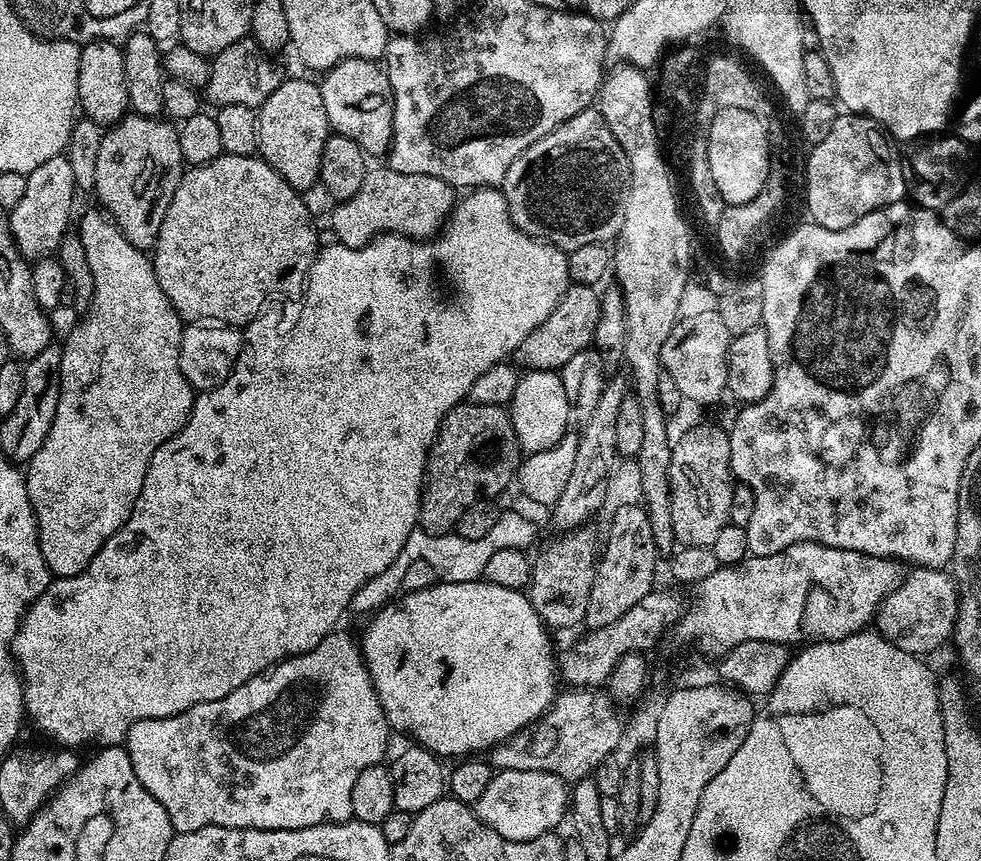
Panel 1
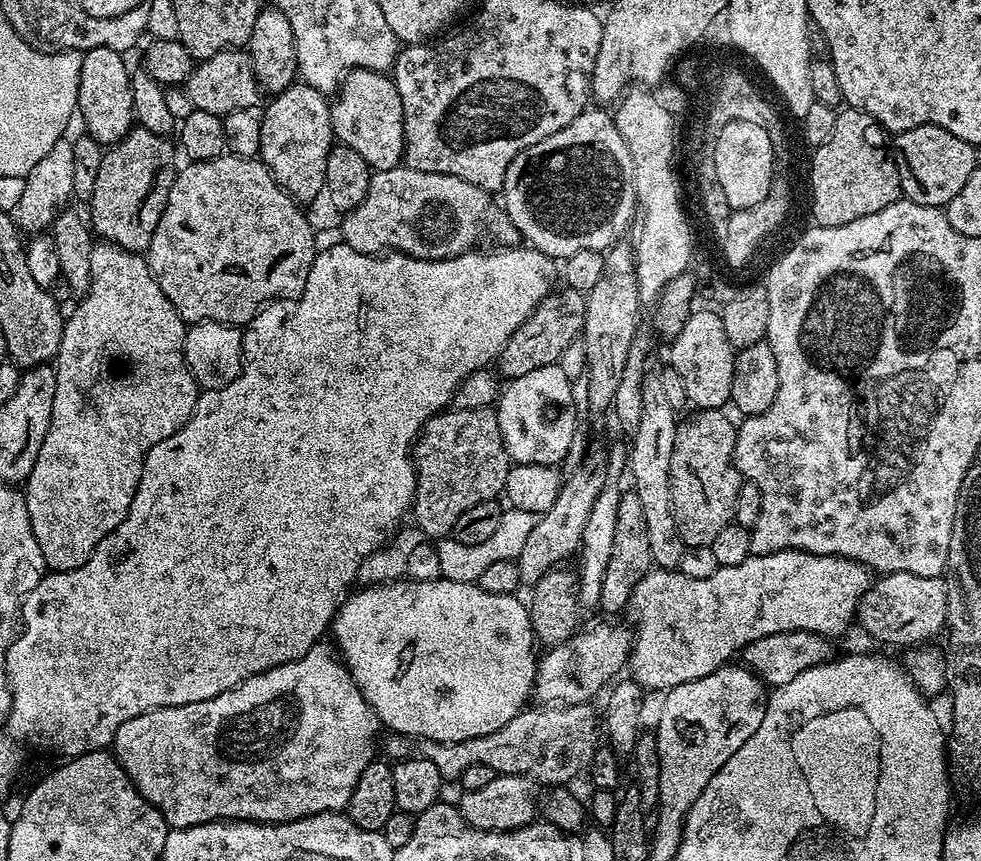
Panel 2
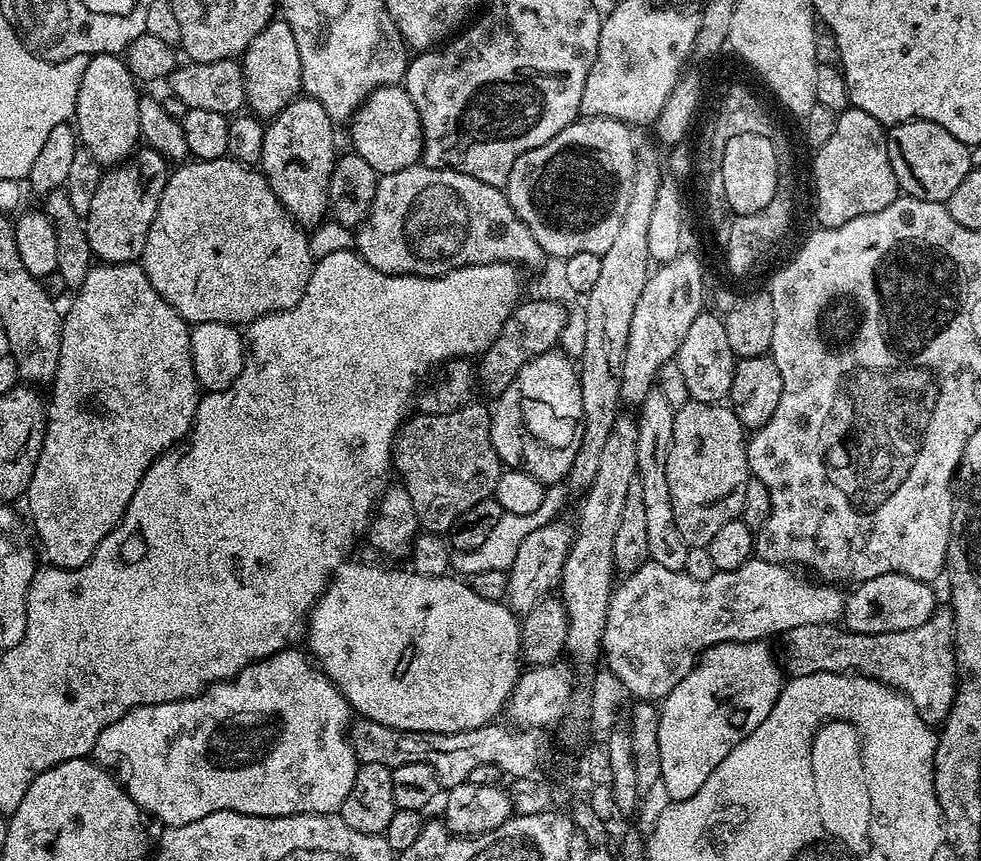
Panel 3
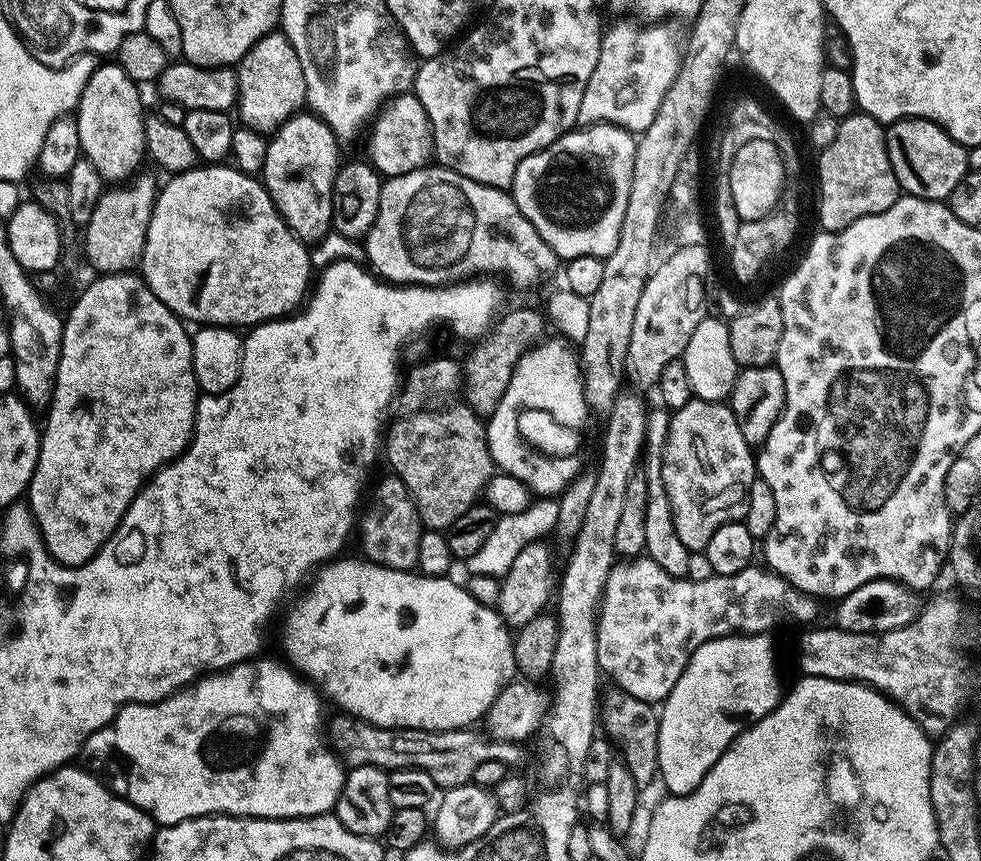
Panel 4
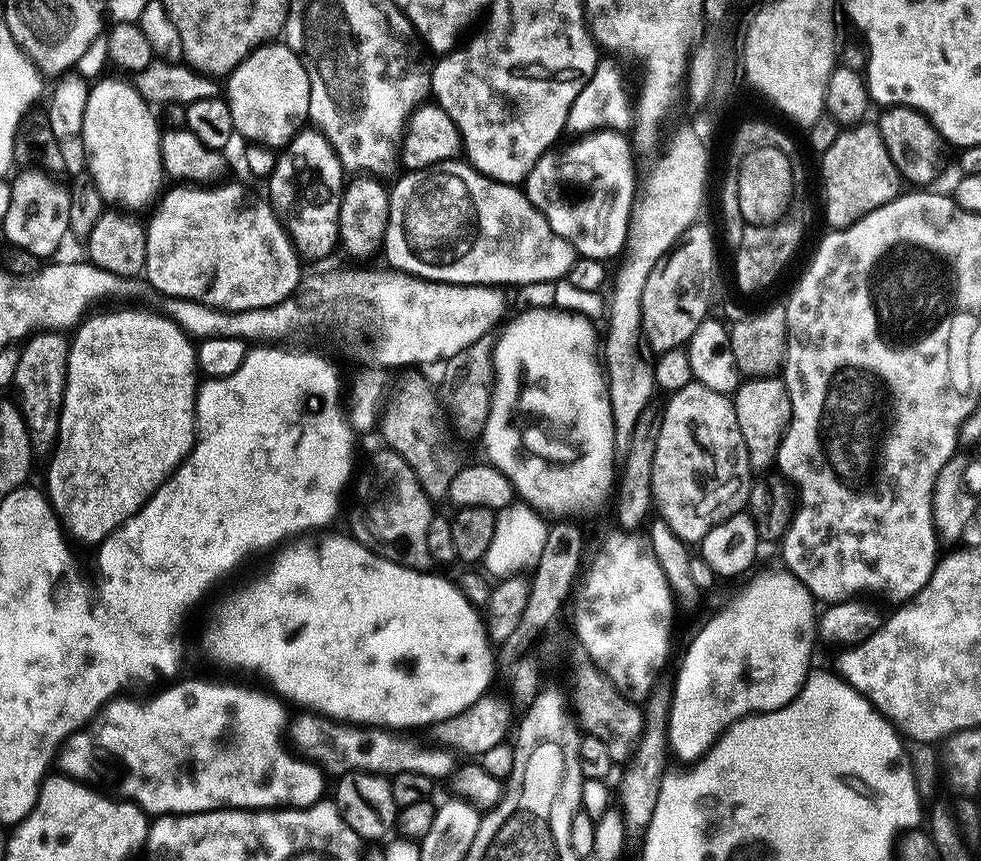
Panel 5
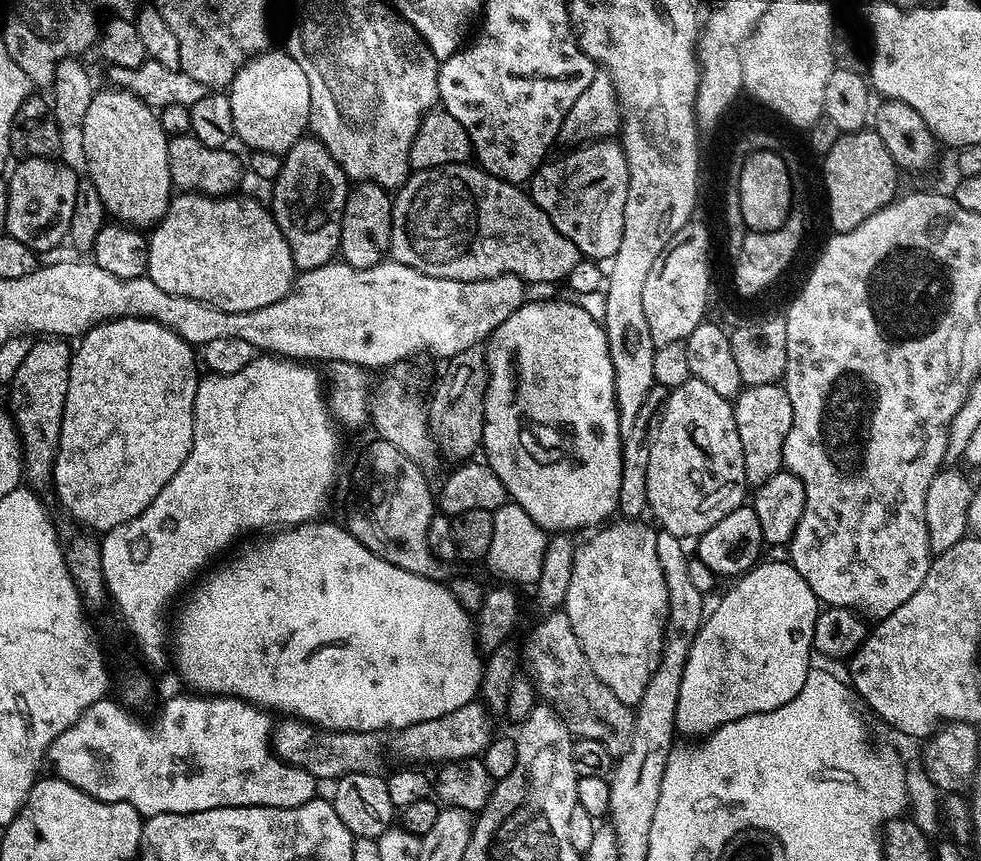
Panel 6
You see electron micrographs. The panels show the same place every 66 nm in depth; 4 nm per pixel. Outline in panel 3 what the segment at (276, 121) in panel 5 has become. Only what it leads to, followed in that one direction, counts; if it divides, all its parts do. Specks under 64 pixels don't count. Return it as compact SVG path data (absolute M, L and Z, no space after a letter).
M274 18L250 42L242 57L244 69L244 99L247 107L260 118L277 116L288 103L302 92L302 58L298 54L298 42L294 42L294 30L283 18Z

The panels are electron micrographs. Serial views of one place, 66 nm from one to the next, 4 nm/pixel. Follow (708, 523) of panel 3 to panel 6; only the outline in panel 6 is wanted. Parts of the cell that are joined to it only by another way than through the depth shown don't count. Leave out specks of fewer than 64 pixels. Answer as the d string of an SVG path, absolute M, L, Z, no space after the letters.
M691 379L669 391L664 410L656 422L654 442L650 446L650 467L646 470L648 507L651 515L656 515L655 523L663 531L674 534L685 542L706 534L710 526L722 522L726 514L742 507L749 495L742 438L738 438L732 406L732 400L722 398L722 394L717 394L713 388L706 386L706 382Z

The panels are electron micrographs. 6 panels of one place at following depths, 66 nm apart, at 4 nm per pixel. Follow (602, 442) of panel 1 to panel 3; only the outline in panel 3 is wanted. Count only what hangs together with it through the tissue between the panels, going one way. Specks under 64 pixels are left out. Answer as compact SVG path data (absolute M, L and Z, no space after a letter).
M557 518L546 526L540 526L523 540L518 555L506 570L508 574L506 603L513 612L523 614L534 610L534 606L538 606L538 602L549 595L554 586L559 585L573 535L573 525L569 521L567 524L564 518Z

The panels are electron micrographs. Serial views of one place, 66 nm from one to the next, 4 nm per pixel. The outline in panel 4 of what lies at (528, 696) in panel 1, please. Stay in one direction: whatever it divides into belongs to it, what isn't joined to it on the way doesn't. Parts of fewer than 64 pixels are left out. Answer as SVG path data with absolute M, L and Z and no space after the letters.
M336 558L325 563L311 577L313 580L312 585L308 588L308 593L297 602L296 608L289 610L288 617L284 620L284 652L288 655L286 657L287 663L300 676L311 681L327 699L329 696L340 707L337 709L341 713L358 716L374 726L421 728L431 732L445 732L455 728L467 729L469 726L475 725L472 724L475 720L476 723L483 721L494 702L494 698L498 698L498 694L505 684L512 683L517 675L514 650L512 649L514 636L499 612L495 608L482 606L482 602L474 602L474 598L468 593L467 587L463 583L455 584L452 578L426 576L416 570L407 572L394 570L381 564L374 564L367 558L359 558L360 560L340 559Z

